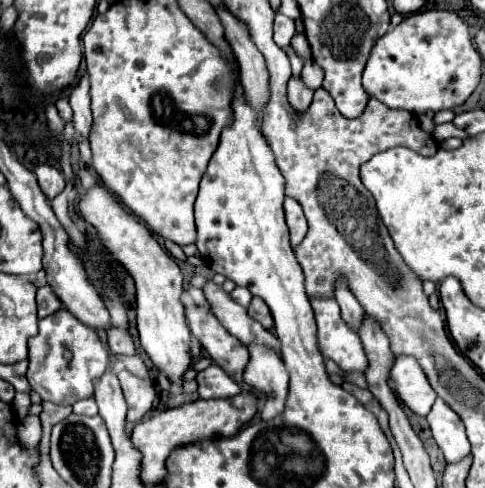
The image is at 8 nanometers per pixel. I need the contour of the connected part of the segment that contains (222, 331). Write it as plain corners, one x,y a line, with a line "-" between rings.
188,308
188,326
200,344
208,350
210,358
236,382
242,382
244,366
250,362
248,348
234,338
208,308

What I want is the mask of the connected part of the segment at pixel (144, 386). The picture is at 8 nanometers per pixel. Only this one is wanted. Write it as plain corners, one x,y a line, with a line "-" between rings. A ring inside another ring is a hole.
128,370
118,372
118,380
124,392
124,400
128,404
126,422
140,422
142,416
152,408
154,402
154,384
152,382
140,382
140,378
128,374

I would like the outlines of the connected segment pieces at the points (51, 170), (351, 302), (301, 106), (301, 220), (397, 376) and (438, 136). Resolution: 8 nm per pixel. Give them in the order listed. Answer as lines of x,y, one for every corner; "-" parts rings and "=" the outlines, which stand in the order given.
42,164
42,166
38,166
34,172
36,172
38,184
40,184
40,188
42,188
42,192
44,192
44,196
46,196
48,200
56,198
56,196
64,190
66,178
64,178
64,174
62,174
58,168
54,168
54,166
50,166
50,164
=
336,276
336,280
334,280
334,298
342,310
342,318
346,320
346,324
352,326
354,330
358,330
364,310
362,310
360,302
354,298
354,294
350,292
344,276
=
290,78
288,82
288,102
296,110
296,114
306,114
312,104
312,90
308,90
300,78
=
294,198
284,200
284,212
286,212
286,224
290,228
290,244
292,248
296,248
306,238
306,218
302,206
=
396,356
390,368
388,386
418,416
426,416
436,400
426,374
412,356
=
452,122
435,124
431,134
437,141
446,140
451,137
458,137
462,140
469,138
464,130
456,128

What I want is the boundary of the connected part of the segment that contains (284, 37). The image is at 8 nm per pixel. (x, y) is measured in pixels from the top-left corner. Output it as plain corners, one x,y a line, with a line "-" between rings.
278,14
274,18
274,40
276,40
276,44
280,48
286,48
290,44
292,36
294,36
294,20

